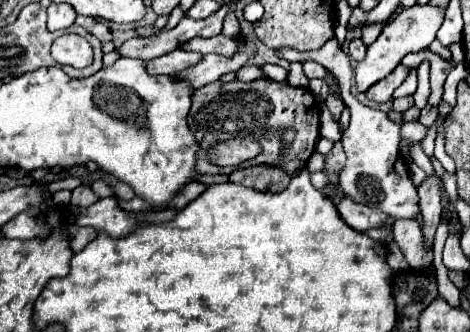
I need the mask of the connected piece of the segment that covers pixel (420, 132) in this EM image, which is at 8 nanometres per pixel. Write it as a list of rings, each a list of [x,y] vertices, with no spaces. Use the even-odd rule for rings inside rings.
[[[418,120],[407,121],[401,125],[401,137],[409,141],[420,142],[425,138],[427,129]]]

